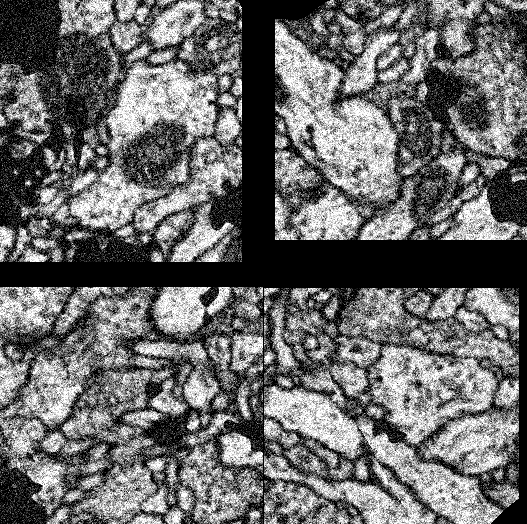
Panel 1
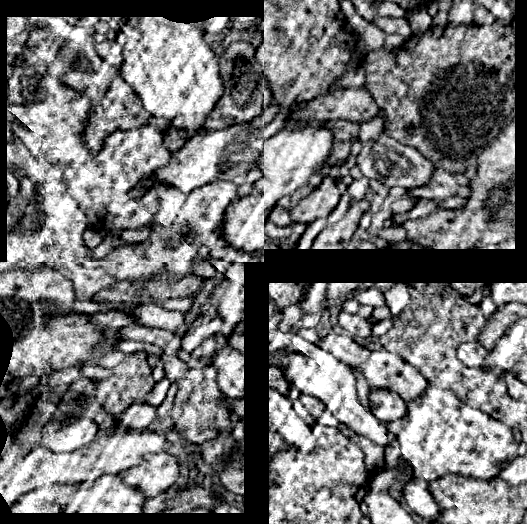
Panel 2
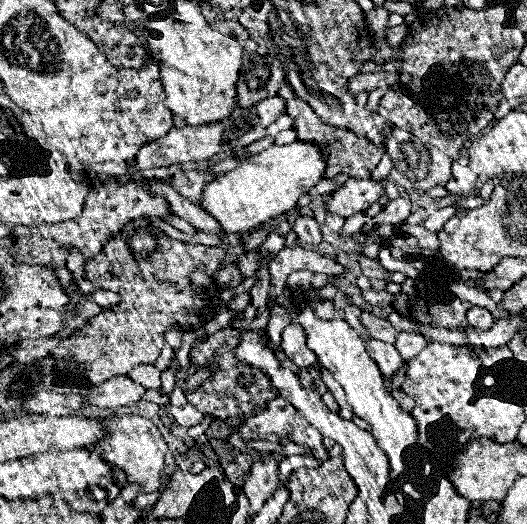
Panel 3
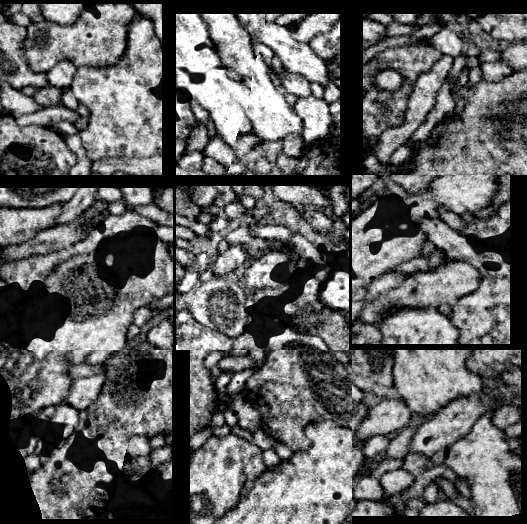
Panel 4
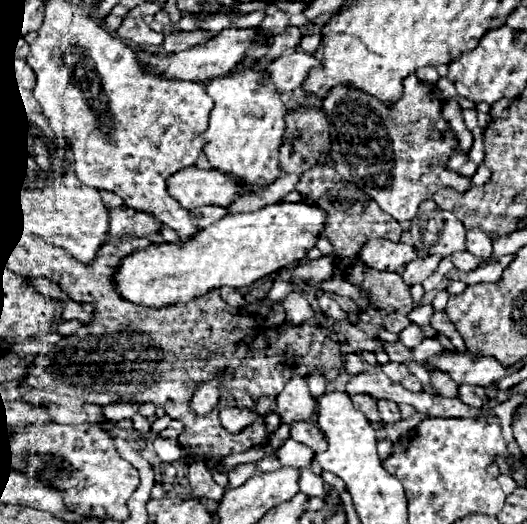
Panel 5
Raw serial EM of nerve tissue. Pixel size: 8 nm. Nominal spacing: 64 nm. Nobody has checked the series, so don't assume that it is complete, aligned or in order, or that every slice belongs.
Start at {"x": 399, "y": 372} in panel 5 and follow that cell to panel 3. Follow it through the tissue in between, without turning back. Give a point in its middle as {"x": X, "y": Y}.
{"x": 379, "y": 299}

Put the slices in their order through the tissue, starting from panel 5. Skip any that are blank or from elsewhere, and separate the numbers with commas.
5, 4, 3, 1, 2

